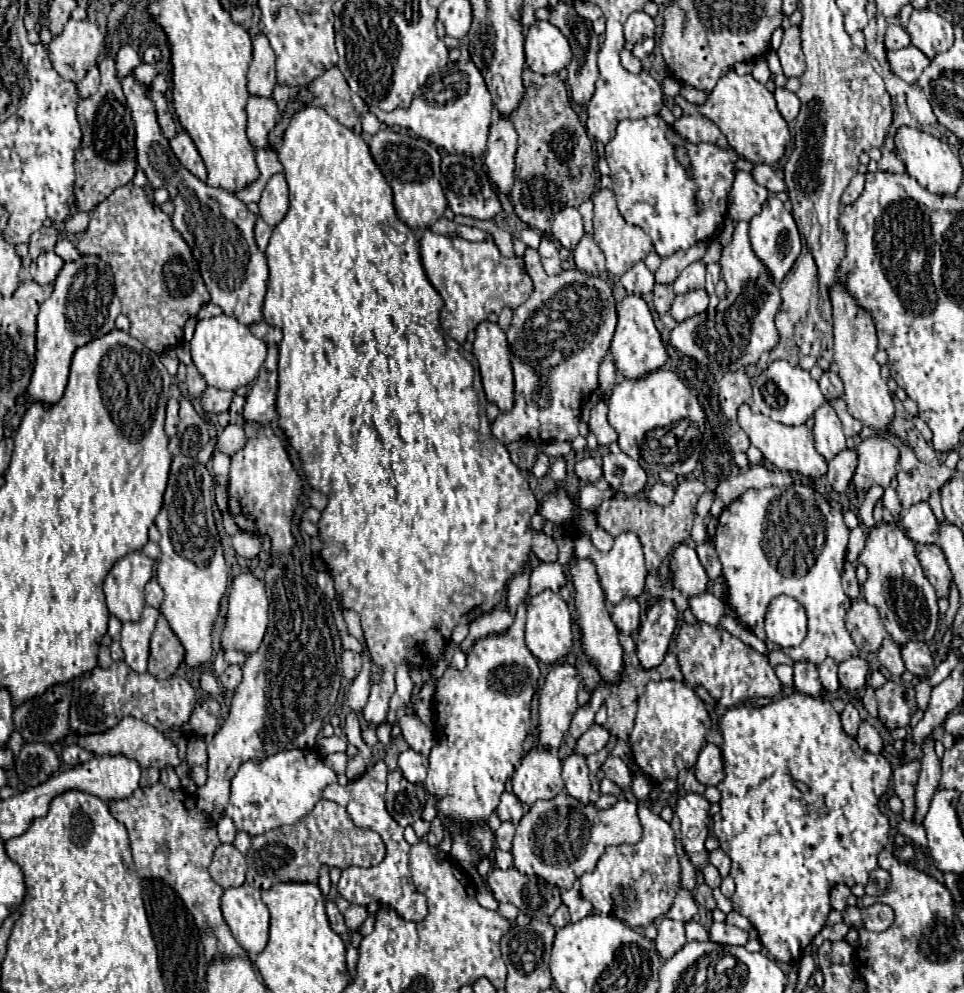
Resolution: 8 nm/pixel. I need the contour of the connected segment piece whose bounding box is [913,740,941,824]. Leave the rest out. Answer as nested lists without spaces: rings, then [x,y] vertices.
[[[927,740],[923,744],[921,774],[919,774],[919,782],[917,782],[917,790],[915,790],[915,808],[917,808],[915,816],[913,816],[915,824],[923,824],[925,812],[929,810],[929,800],[939,786],[939,778],[941,778],[941,762],[933,752],[933,742]]]

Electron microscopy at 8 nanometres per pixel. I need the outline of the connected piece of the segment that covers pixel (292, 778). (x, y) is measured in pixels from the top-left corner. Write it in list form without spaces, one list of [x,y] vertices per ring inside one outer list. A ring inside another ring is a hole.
[[[281,750],[263,760],[249,760],[239,768],[231,780],[231,798],[223,814],[233,820],[237,830],[257,836],[269,828],[303,818],[321,800],[321,790],[333,782],[337,782],[335,772],[315,750]]]

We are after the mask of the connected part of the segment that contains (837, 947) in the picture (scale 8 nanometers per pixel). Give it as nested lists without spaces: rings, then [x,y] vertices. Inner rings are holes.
[[[837,940],[833,942],[831,948],[831,960],[837,964],[849,964],[853,960],[853,948],[845,942],[845,940]]]

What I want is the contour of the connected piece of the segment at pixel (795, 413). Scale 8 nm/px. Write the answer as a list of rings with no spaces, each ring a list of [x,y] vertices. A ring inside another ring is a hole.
[[[783,360],[769,364],[769,368],[761,372],[761,376],[755,380],[755,386],[753,386],[751,410],[761,412],[781,424],[791,424],[791,426],[805,424],[805,420],[811,418],[821,404],[823,404],[823,396],[817,380],[813,380],[811,374],[801,366],[791,366],[789,362],[783,362]]]

